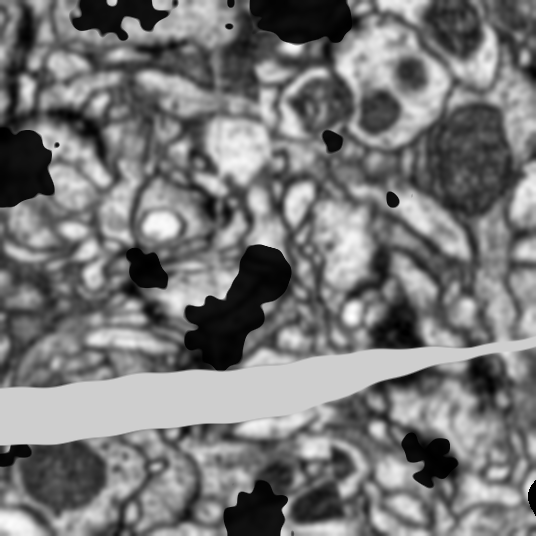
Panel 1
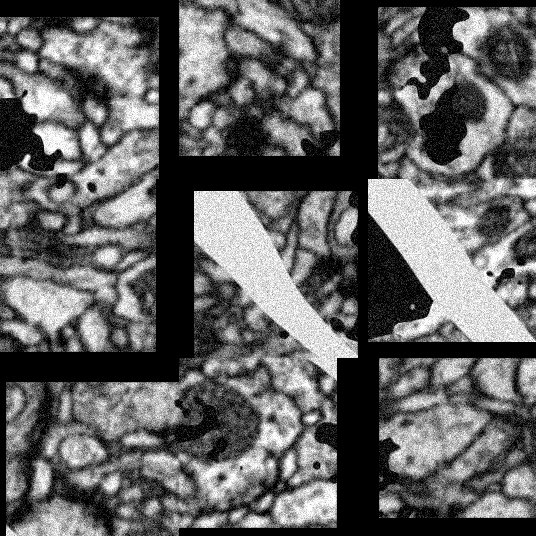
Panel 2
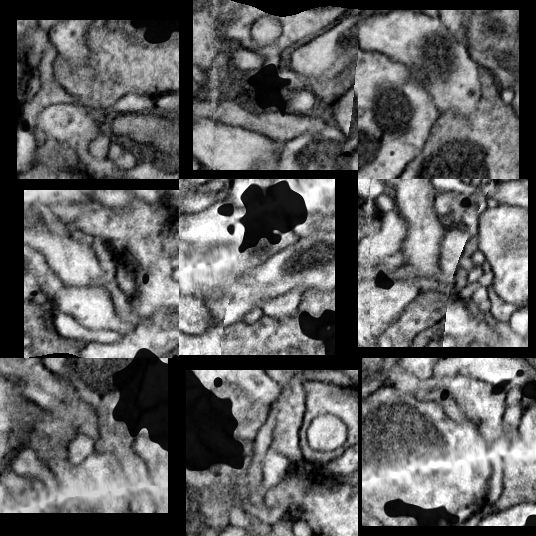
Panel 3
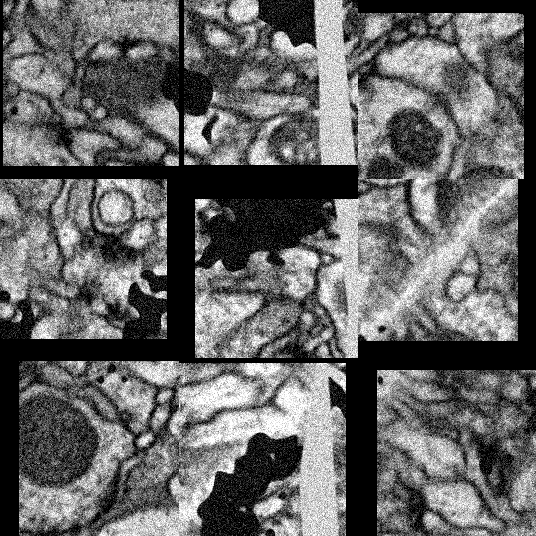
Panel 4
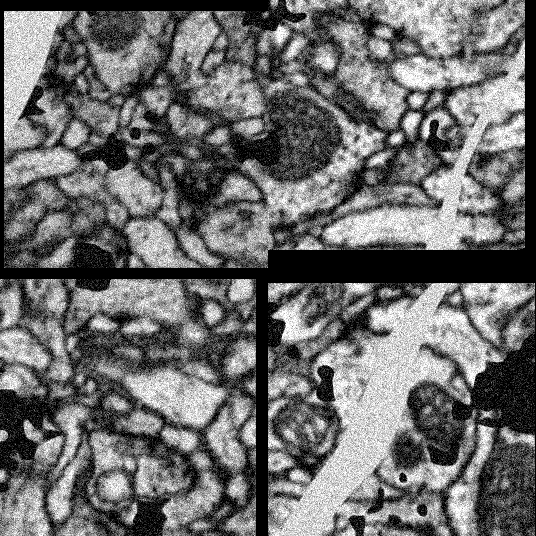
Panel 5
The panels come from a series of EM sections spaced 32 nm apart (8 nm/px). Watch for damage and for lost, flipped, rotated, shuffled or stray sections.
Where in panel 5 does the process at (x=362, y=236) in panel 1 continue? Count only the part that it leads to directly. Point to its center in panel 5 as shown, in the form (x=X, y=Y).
(x=129, y=31)

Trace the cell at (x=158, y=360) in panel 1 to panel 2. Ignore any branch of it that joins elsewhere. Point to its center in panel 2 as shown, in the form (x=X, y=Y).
(x=327, y=382)

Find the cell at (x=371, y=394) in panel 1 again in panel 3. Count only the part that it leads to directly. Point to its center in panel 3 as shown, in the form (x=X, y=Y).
(x=67, y=214)

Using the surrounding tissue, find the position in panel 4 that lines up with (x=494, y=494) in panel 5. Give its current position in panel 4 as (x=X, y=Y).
(x=456, y=185)

